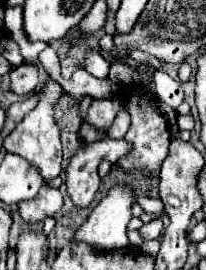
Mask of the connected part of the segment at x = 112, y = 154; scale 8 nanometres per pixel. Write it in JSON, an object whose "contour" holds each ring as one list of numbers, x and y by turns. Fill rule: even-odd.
{"contour":[[103,139,87,147,81,147,71,155,65,167,65,177,67,191,77,207,87,207,93,201,99,189,99,163,117,161,127,151,129,145,123,139]]}

